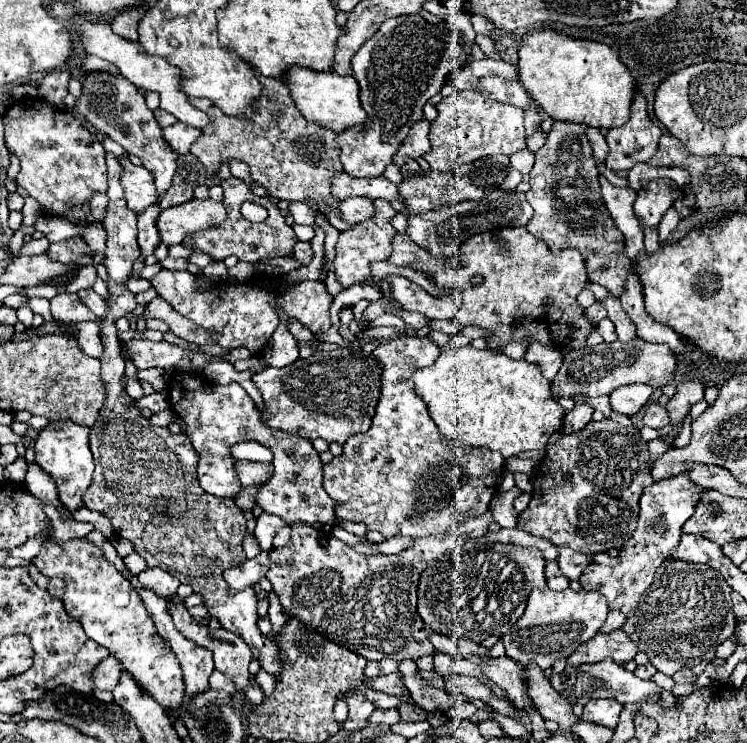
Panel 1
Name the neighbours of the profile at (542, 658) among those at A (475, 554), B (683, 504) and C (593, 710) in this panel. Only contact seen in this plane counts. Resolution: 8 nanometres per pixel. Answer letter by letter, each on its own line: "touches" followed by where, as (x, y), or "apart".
A: touches (524, 609)
B: touches (601, 593)
C: apart

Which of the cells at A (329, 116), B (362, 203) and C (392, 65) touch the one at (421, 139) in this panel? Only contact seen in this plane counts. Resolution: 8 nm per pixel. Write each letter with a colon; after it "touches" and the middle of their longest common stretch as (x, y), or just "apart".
A: apart
B: apart
C: touches (404, 138)

